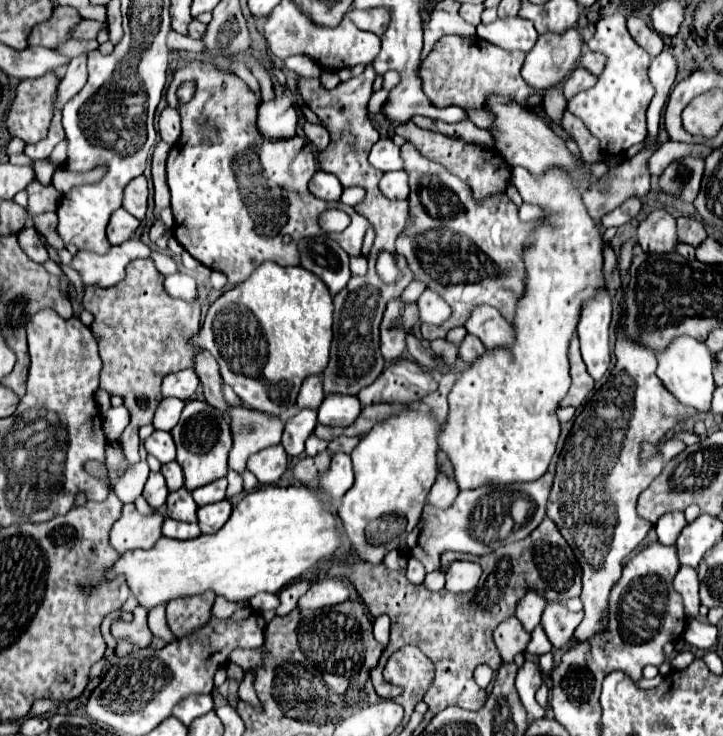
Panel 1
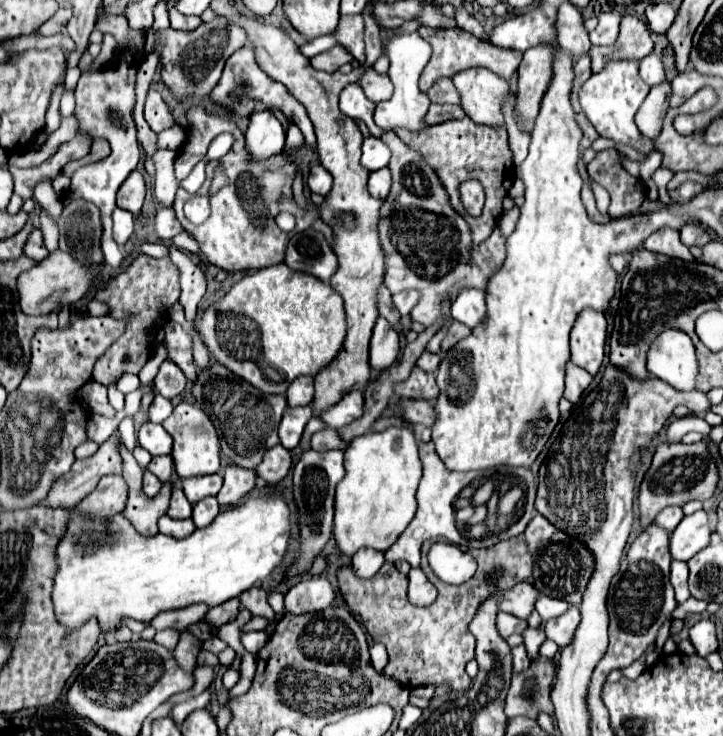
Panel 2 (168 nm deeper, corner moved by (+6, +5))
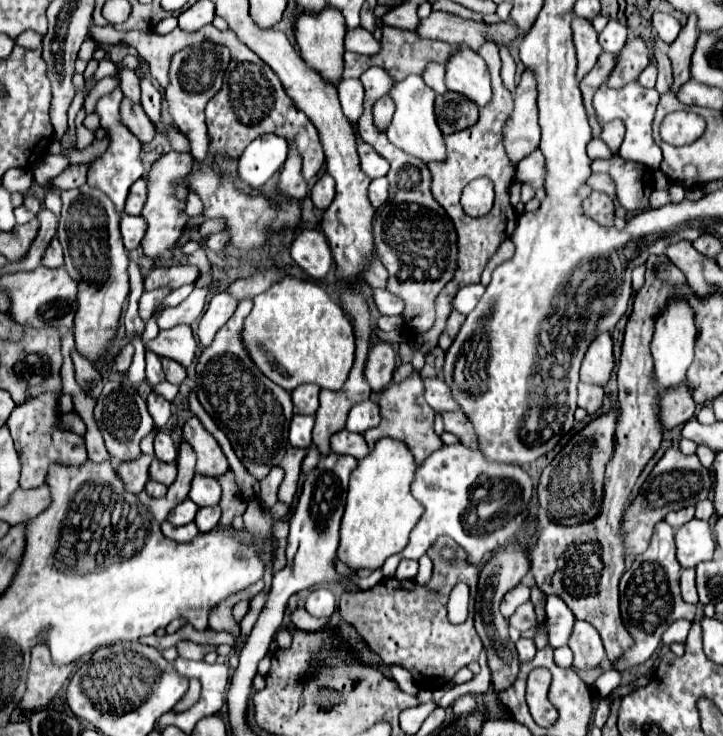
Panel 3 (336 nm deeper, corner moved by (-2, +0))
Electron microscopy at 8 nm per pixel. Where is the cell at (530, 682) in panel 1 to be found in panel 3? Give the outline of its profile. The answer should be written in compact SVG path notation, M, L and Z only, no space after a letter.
M519 639L517 641L517 651L519 651L519 659L521 661L531 661L531 657L535 657L535 643L533 639Z

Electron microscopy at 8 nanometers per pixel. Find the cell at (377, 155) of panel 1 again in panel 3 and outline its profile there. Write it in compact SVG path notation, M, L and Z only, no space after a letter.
M359 143L357 145L357 155L361 161L361 169L369 179L377 179L377 177L385 177L389 171L389 163L375 151L371 151L371 147L367 147L367 143Z

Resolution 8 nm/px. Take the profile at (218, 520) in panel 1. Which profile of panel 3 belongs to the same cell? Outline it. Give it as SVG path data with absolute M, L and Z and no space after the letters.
M201 507L197 511L195 525L199 527L201 533L207 533L207 531L213 531L219 525L219 519L221 519L219 507Z

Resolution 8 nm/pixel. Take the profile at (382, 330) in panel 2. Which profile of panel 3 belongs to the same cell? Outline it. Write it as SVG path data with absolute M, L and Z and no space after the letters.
M377 343L369 351L363 375L373 393L383 391L391 383L391 377L395 371L395 359L397 359L397 353L387 343Z

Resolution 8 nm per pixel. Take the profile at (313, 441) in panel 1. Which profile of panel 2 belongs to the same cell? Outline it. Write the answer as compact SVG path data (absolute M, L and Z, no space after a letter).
M325 428L325 430L319 430L311 436L309 448L317 450L317 452L325 452L325 450L333 450L333 448L343 448L343 442L341 442L337 430Z

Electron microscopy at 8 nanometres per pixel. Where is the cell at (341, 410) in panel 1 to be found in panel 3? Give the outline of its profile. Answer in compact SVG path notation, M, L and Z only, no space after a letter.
M371 399L357 403L351 411L349 411L349 419L347 419L347 429L355 431L355 433L365 433L371 427L377 427L381 423L379 417L379 405Z

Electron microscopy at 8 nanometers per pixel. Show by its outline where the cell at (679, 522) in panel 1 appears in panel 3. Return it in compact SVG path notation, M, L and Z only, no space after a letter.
M689 505L689 507L683 507L683 509L679 509L679 511L671 511L671 513L665 517L665 521L667 521L673 529L677 529L677 527L681 527L683 523L691 521L693 515L695 515L695 507Z

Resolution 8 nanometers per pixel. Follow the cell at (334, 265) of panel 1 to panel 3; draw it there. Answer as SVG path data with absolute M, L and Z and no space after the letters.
M307 227L301 229L293 245L291 245L291 257L295 257L295 263L313 279L323 279L333 263L333 255L325 235L319 229Z

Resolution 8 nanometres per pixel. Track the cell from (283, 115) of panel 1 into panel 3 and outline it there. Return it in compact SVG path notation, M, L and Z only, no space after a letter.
M263 135L255 139L239 157L237 175L243 183L259 189L267 179L283 167L287 159L287 141L279 135Z

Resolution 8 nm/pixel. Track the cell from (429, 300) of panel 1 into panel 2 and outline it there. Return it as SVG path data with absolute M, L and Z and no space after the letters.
M405 290L405 292L399 292L399 294L395 294L393 296L393 302L395 302L395 306L397 306L397 310L401 312L401 316L409 316L409 312L417 306L417 302L419 302L419 292L417 290Z

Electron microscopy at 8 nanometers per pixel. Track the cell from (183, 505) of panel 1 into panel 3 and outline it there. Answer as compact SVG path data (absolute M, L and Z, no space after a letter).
M185 499L183 503L179 503L175 509L169 511L167 515L167 521L173 523L173 525L187 525L195 519L195 513L197 513L199 507L195 507L195 503L191 503L191 499Z

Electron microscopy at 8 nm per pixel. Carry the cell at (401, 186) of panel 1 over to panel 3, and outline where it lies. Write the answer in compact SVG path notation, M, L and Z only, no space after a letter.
M379 177L379 179L373 179L371 185L369 185L369 201L375 209L379 209L385 201L387 201L387 195L389 195L389 183L385 177Z

